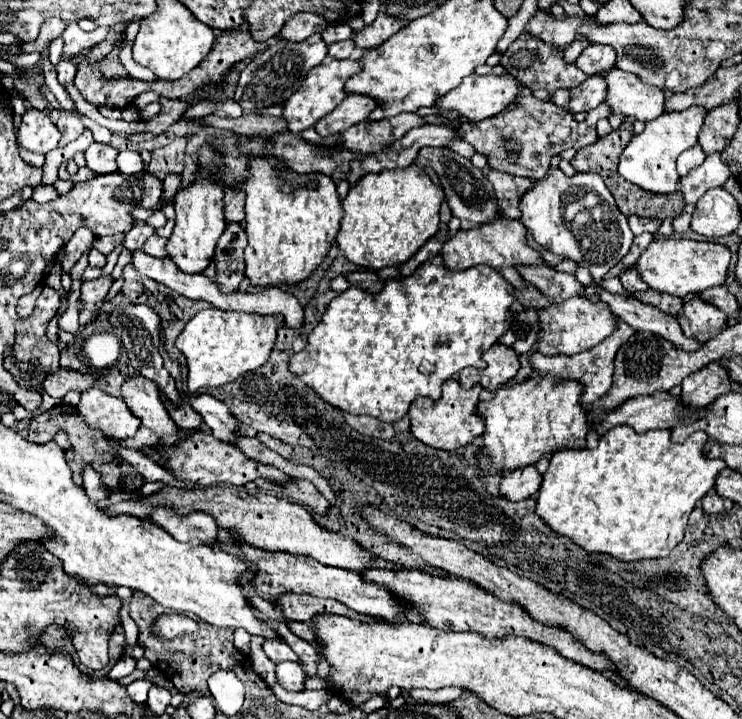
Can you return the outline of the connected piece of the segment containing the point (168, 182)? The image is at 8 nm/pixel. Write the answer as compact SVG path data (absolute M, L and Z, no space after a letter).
M169 172L163 180L163 188L165 188L165 196L173 196L177 192L177 188L181 186L181 174Z

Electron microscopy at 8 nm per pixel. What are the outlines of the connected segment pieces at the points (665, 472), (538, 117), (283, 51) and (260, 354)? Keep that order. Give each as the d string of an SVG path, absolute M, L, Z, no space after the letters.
M615 426L611 428L609 432L605 432L601 438L599 438L599 446L589 450L559 450L553 454L551 462L549 462L549 468L547 472L543 474L543 484L539 488L539 496L537 496L537 506L535 506L535 514L545 520L545 524L559 536L565 536L569 538L573 544L577 544L579 548L583 548L585 552L589 554L609 554L617 560L623 560L623 562L635 562L635 560L643 560L643 558L665 558L671 554L671 550L683 540L683 532L685 532L685 526L687 526L687 518L691 514L691 510L695 508L695 502L699 502L715 484L715 476L725 468L725 462L723 460L707 460L703 458L701 454L701 446L707 442L707 434L705 432L695 432L691 434L683 444L673 444L671 440L671 434L669 430L649 430L645 434L637 434L633 432L629 426Z
M527 88L517 104L509 106L493 118L481 122L463 122L457 128L457 132L461 140L469 142L475 148L475 152L487 156L489 168L513 176L525 176L533 182L539 182L549 172L551 158L557 156L561 150L579 150L593 144L597 140L597 120L609 118L611 114L611 108L607 108L607 104L601 104L599 108L591 110L583 122L577 122L571 112L555 106L553 102L537 100L535 96L531 96L531 90Z
M321 34L309 36L307 40L299 42L287 42L287 40L275 40L269 44L269 48L261 54L257 54L247 68L239 76L239 84L235 90L235 102L243 106L245 110L255 110L255 108L269 108L283 104L305 80L307 72L321 64L327 58L327 44L323 42Z
M217 308L197 312L175 342L175 348L181 350L187 360L189 392L197 392L205 386L223 386L227 382L233 382L237 376L253 372L261 364L265 364L275 346L277 328L281 326L281 322L283 320L277 320L277 316L225 312Z

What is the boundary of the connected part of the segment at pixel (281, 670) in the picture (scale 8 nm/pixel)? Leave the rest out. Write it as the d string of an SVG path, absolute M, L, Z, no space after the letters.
M283 662L277 664L277 682L285 688L285 690L293 690L293 692L301 692L305 688L305 672L299 664L293 662Z

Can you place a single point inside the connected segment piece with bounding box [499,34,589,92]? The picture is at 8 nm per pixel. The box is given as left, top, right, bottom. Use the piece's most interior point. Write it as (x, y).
(537, 65)

